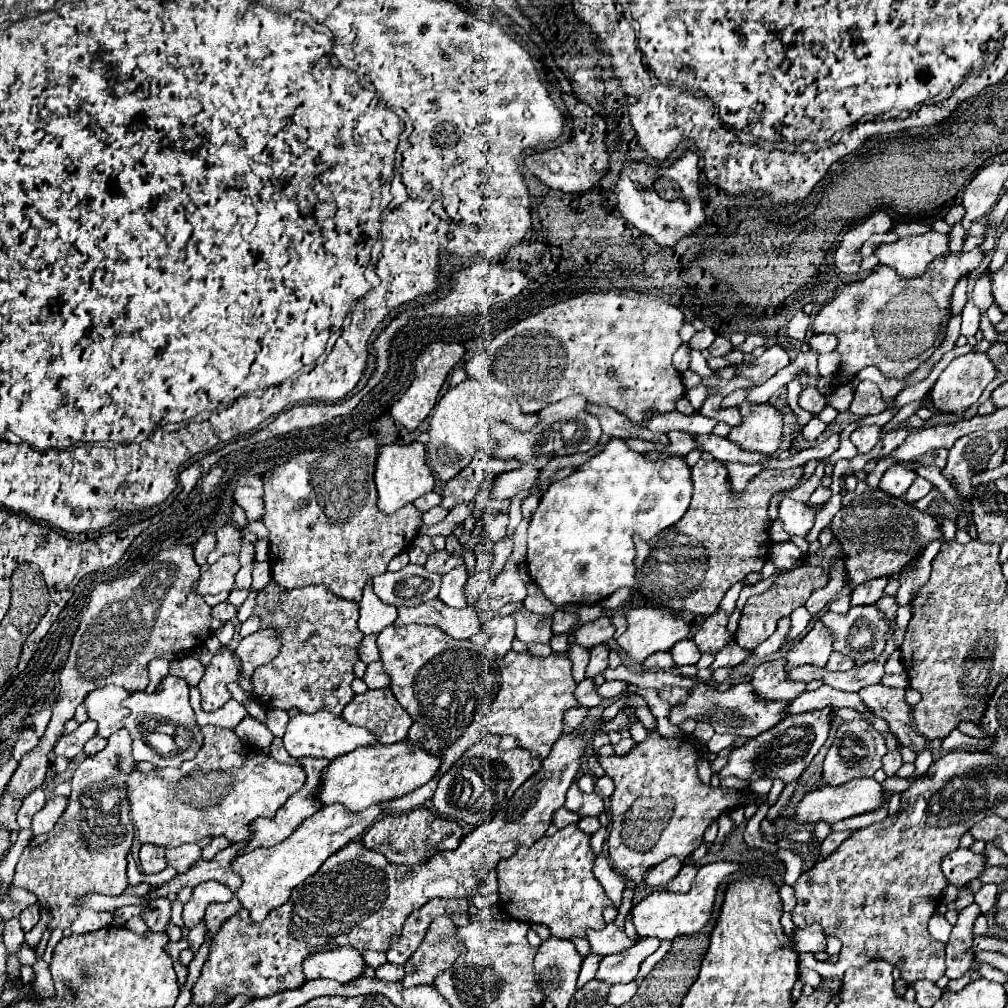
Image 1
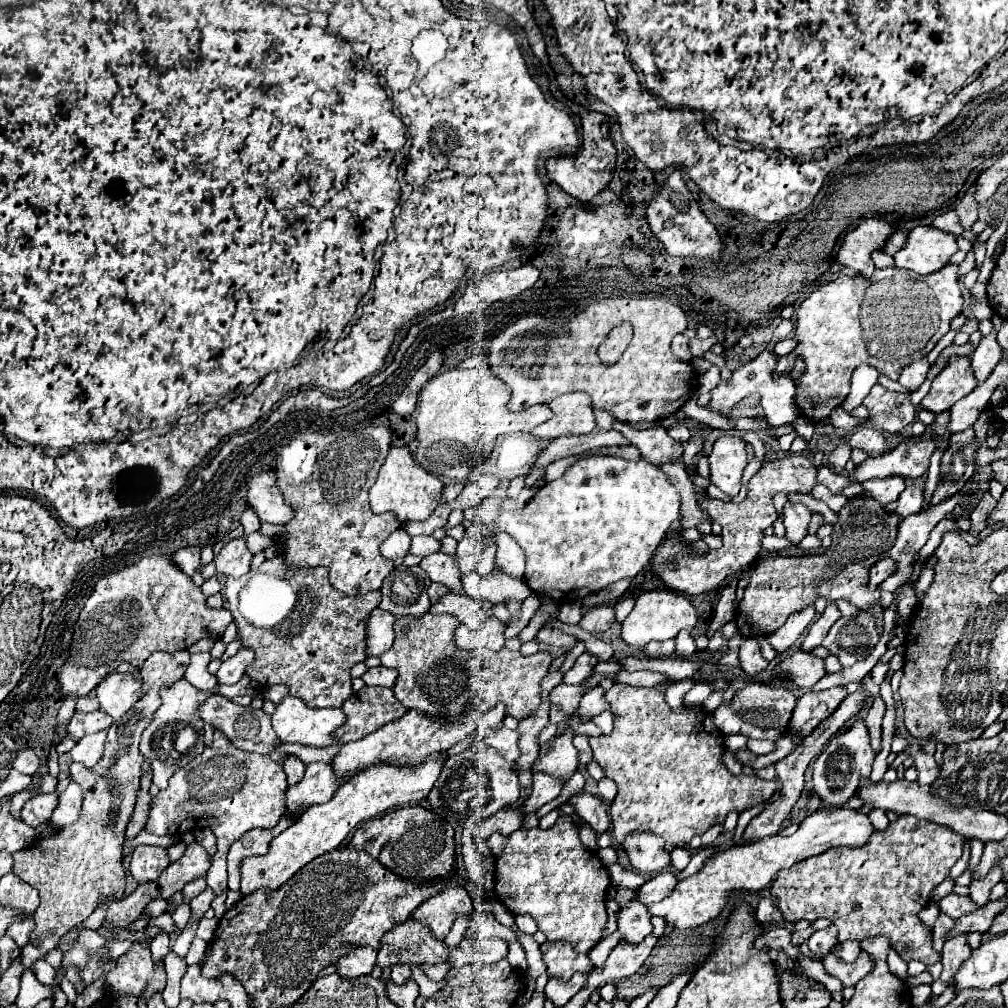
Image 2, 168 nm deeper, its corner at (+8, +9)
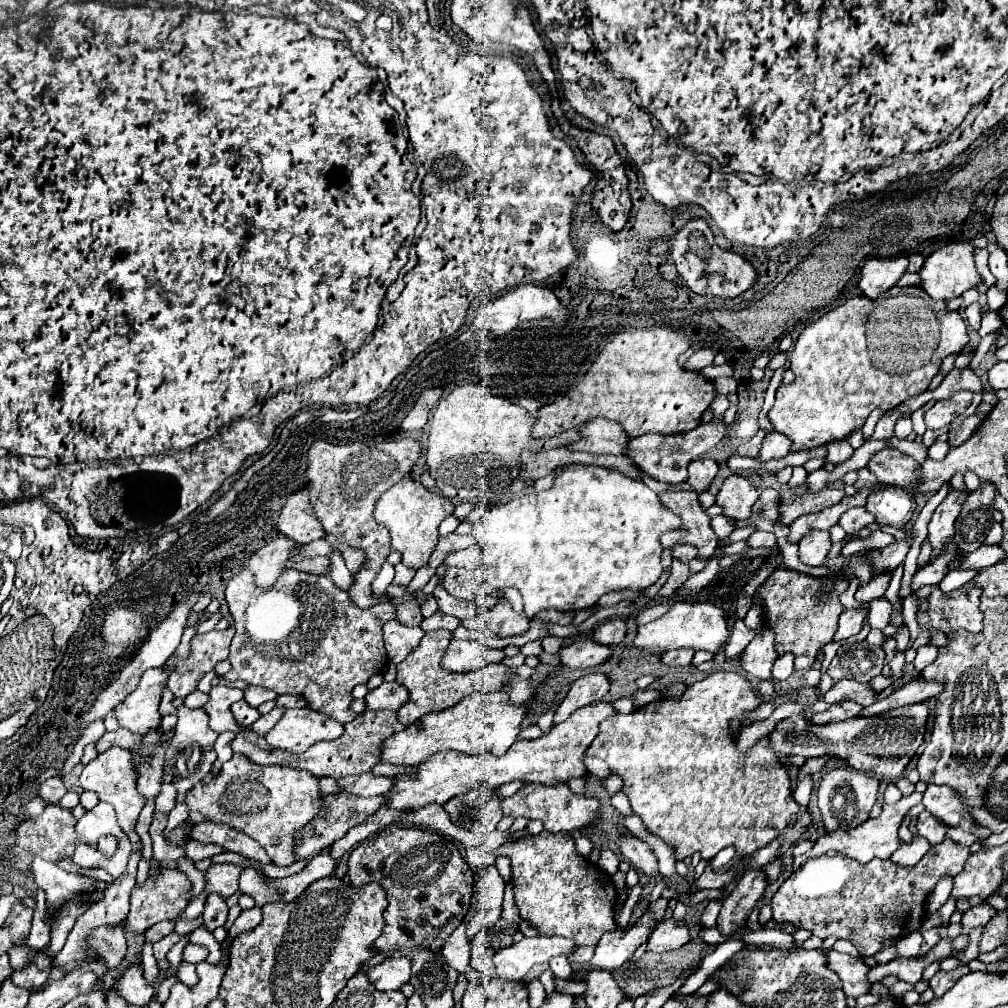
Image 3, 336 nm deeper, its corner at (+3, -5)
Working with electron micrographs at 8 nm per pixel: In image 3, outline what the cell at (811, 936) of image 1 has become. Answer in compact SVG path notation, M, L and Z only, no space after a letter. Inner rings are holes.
M830 950L828 956L830 956L830 968L842 978L846 996L858 998L858 996L870 992L872 982L868 980L868 972L870 972L868 964L864 964L862 960L852 958L848 954L840 954L836 950Z

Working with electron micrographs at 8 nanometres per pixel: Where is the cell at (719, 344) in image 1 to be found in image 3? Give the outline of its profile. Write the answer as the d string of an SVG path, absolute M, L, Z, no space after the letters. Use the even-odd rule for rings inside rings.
M718 377L714 383L717 393L728 395L737 392L738 383L734 377Z

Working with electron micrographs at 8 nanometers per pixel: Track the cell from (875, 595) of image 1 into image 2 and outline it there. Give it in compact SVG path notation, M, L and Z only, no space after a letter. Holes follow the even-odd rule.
M883 558L883 560L879 560L877 564L873 564L873 568L869 568L867 588L869 588L869 590L877 590L877 588L881 586L881 582L883 582L889 574L893 574L893 568L895 568L895 564L893 564L893 560L889 560L889 558Z

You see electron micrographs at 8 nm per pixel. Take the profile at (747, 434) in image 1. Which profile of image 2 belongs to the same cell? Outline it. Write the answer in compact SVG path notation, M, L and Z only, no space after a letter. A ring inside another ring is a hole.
M739 436L717 438L709 454L711 480L727 496L737 496L741 490L741 474L747 466L747 442Z

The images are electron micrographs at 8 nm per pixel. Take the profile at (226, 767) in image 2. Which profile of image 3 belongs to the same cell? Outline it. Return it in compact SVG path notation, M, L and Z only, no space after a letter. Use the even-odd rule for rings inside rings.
M236 752L232 760L222 766L216 780L196 784L188 792L186 804L192 812L202 812L206 820L238 828L238 832L260 842L276 866L290 866L296 862L296 834L320 814L322 792L318 778L308 770L290 766L258 766Z

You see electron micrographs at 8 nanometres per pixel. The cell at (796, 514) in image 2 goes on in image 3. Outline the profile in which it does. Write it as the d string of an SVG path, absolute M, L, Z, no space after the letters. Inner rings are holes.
M812 530L810 534L806 534L806 538L802 538L802 542L798 546L800 546L800 562L804 562L808 566L822 566L828 556L828 550L832 546L830 532Z

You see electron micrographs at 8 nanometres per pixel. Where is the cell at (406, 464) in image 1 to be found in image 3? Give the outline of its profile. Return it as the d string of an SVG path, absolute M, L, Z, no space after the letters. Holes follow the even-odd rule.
M404 478L396 486L392 486L386 494L382 494L374 510L374 516L390 530L392 550L398 550L402 554L402 564L418 570L428 564L430 554L434 552L434 546L438 542L438 526L452 512L454 506L450 504L450 500L426 490L420 482L412 478Z

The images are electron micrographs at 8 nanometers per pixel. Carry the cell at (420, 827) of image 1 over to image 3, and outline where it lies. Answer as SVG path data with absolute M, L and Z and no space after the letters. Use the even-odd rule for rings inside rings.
M388 826L376 840L372 836L360 842L350 852L348 878L354 888L376 882L386 890L386 926L372 944L380 954L408 952L416 946L438 952L468 914L474 888L470 868L450 840L436 832L402 826Z

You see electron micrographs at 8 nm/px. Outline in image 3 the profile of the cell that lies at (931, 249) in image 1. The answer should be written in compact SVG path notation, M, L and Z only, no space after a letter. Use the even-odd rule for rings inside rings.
M950 242L944 248L936 250L930 254L918 272L922 278L922 290L932 298L932 300L944 300L950 302L952 298L962 296L966 290L976 288L982 282L982 276L978 274L974 266L974 246L970 242Z

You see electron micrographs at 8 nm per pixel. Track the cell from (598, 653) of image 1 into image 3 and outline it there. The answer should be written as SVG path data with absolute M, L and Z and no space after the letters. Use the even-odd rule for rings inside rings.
M586 674L580 680L576 680L564 702L558 706L554 714L554 724L564 722L572 712L576 712L582 706L601 701L608 692L608 686L610 682L604 674Z

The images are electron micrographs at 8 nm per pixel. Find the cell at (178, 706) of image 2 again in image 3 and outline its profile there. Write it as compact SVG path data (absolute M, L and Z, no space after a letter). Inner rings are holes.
M178 706L176 708L176 716L178 716L178 724L176 724L176 734L170 740L170 754L166 754L166 774L174 774L174 786L178 790L176 802L182 802L186 798L186 794L190 792L190 788L198 782L202 782L202 778L210 772L212 762L216 760L216 752L214 752L214 742L218 738L218 732L210 730L208 726L208 718L204 714L204 710L190 710L186 706Z

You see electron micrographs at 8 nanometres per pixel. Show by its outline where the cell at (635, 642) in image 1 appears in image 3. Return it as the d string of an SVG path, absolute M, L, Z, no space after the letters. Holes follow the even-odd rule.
M678 602L662 618L646 626L640 626L634 646L650 652L694 648L694 650L710 650L716 654L728 642L728 636L730 636L730 628L722 608L718 608L712 602Z

